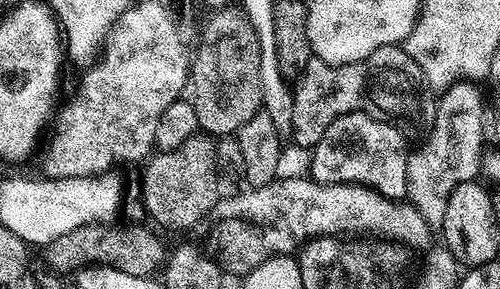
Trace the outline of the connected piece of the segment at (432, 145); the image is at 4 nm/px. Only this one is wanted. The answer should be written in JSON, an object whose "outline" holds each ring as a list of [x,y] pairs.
{"outline":[[[465,80],[455,83],[441,91],[436,108],[436,117],[429,127],[430,135],[426,143],[418,151],[411,153],[406,159],[406,198],[410,205],[424,216],[424,220],[430,227],[441,227],[444,220],[444,212],[448,209],[448,196],[461,182],[472,182],[479,177],[482,169],[482,94],[479,87],[473,82]]]}

